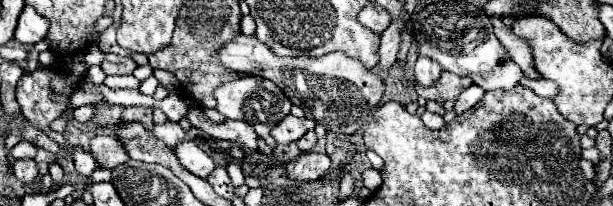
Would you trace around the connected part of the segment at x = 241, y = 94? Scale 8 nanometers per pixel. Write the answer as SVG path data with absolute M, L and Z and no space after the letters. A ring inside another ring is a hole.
M248 76L248 78L238 78L232 82L226 82L214 90L214 98L218 102L216 110L224 114L230 120L244 120L254 126L254 130L266 138L266 142L274 148L276 142L270 138L272 126L282 122L290 114L290 100L284 96L284 92L270 80L260 78L260 76ZM260 126L260 128L258 128Z

